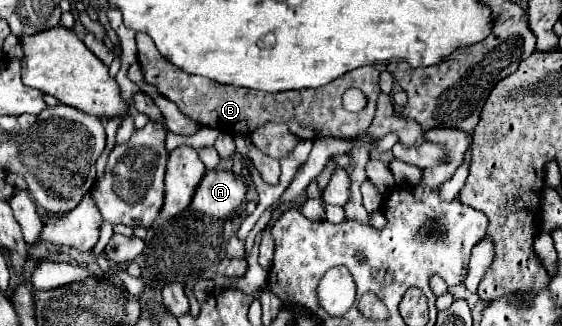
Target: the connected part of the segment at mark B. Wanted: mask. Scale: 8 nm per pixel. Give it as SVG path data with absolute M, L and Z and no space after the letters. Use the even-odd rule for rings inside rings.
M137 34L137 62L143 70L143 80L159 90L161 96L169 98L177 108L195 120L201 126L217 128L219 132L231 134L231 136L249 136L257 130L257 126L263 126L267 122L281 122L285 124L297 138L301 140L315 140L315 138L357 138L367 132L367 128L373 122L375 116L375 102L381 94L379 88L379 72L375 66L361 66L355 68L337 80L329 82L321 88L305 88L305 90L289 90L279 94L267 94L259 90L245 90L237 86L225 86L219 82L213 82L209 78L185 74L177 70L177 66L169 64L155 48L153 40L145 34ZM349 88L359 88L367 96L367 106L361 112L349 114L343 104L341 96Z

